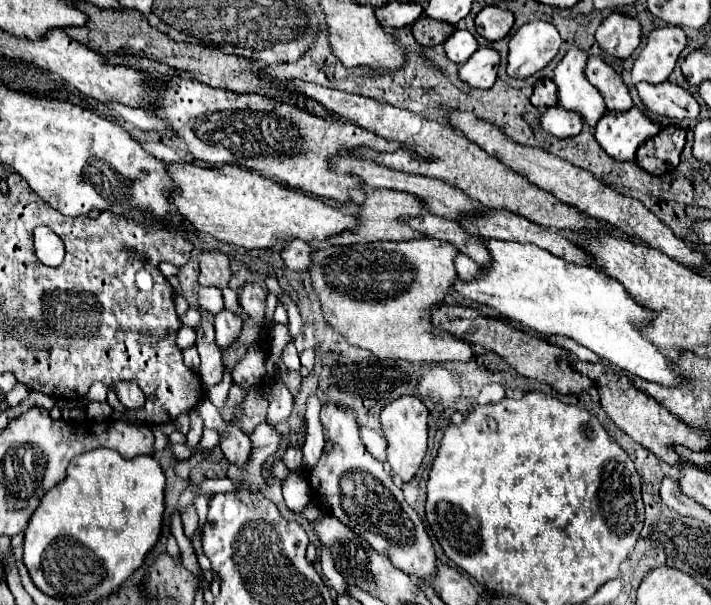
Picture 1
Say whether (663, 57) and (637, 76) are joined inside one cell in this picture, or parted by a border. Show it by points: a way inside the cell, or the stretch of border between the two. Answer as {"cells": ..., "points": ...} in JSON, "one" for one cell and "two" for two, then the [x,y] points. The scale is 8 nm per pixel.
{"cells":"one","points":[[657,50]]}

